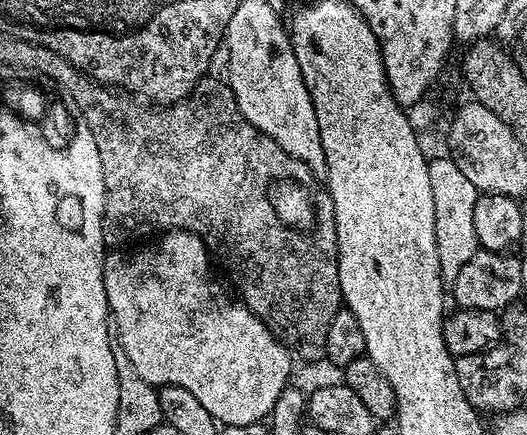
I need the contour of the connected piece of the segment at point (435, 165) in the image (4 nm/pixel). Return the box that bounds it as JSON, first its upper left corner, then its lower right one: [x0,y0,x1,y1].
[428,157,478,281]

